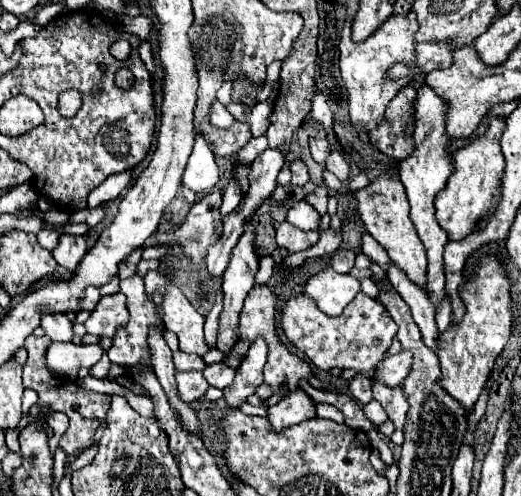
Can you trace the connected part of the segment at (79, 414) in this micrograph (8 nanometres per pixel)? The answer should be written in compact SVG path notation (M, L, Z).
M29 335L29 339L25 341L25 349L29 353L29 359L27 359L27 365L23 367L23 385L27 389L33 389L39 395L37 405L43 407L41 415L47 417L55 411L61 411L69 417L69 429L61 437L59 447L65 451L65 455L79 455L79 453L83 453L83 451L87 451L89 447L95 445L93 437L95 437L95 431L99 429L99 425L105 423L109 403L111 403L111 395L103 395L103 393L83 389L75 379L59 379L57 375L49 373L47 363L45 363L45 353L47 353L49 345L51 345L49 337Z

